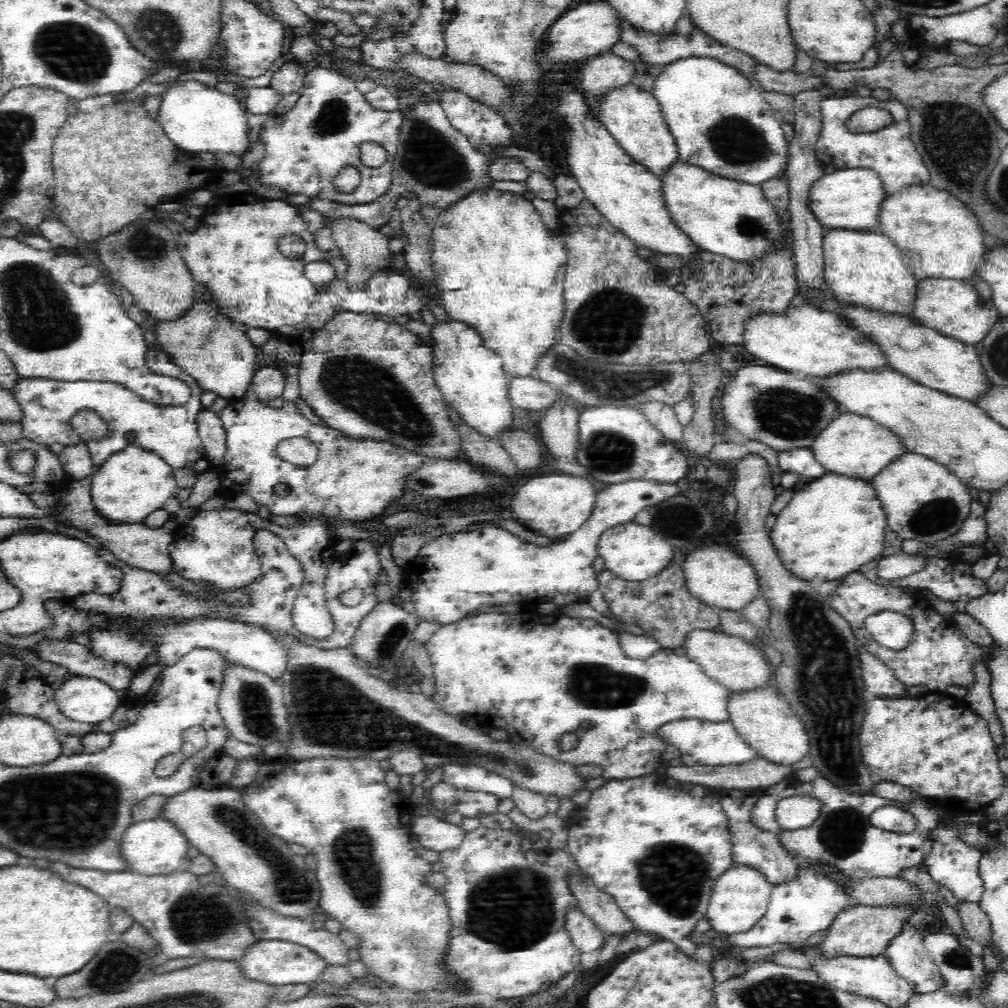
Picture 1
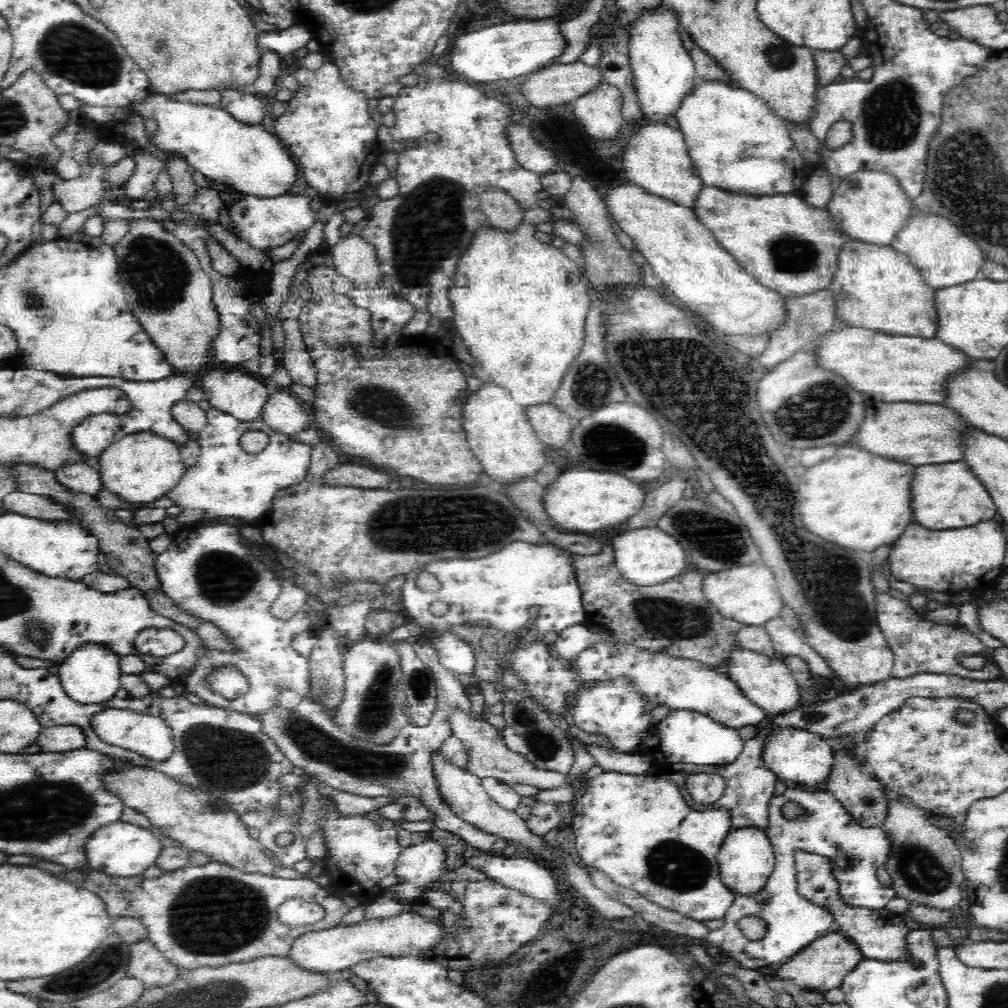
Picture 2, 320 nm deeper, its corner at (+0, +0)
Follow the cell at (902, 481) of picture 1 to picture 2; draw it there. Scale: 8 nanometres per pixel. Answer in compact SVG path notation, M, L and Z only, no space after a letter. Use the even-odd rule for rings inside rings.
M961 460L914 467L909 482L909 501L911 523L928 530L974 526L992 520L997 513L986 489Z

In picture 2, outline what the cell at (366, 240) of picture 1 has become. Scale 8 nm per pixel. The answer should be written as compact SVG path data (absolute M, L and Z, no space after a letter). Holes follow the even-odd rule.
M348 233L327 250L336 270L352 280L381 278L376 249L362 235ZM379 276L379 277L378 277Z

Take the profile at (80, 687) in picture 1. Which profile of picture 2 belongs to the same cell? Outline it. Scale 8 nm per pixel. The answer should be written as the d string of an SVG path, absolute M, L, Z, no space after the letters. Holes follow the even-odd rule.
M85 645L59 665L57 677L71 702L78 705L101 705L106 700L112 700L116 697L116 692L120 690L122 671L120 670L119 661L120 657L114 655L114 653L104 651L98 645Z

